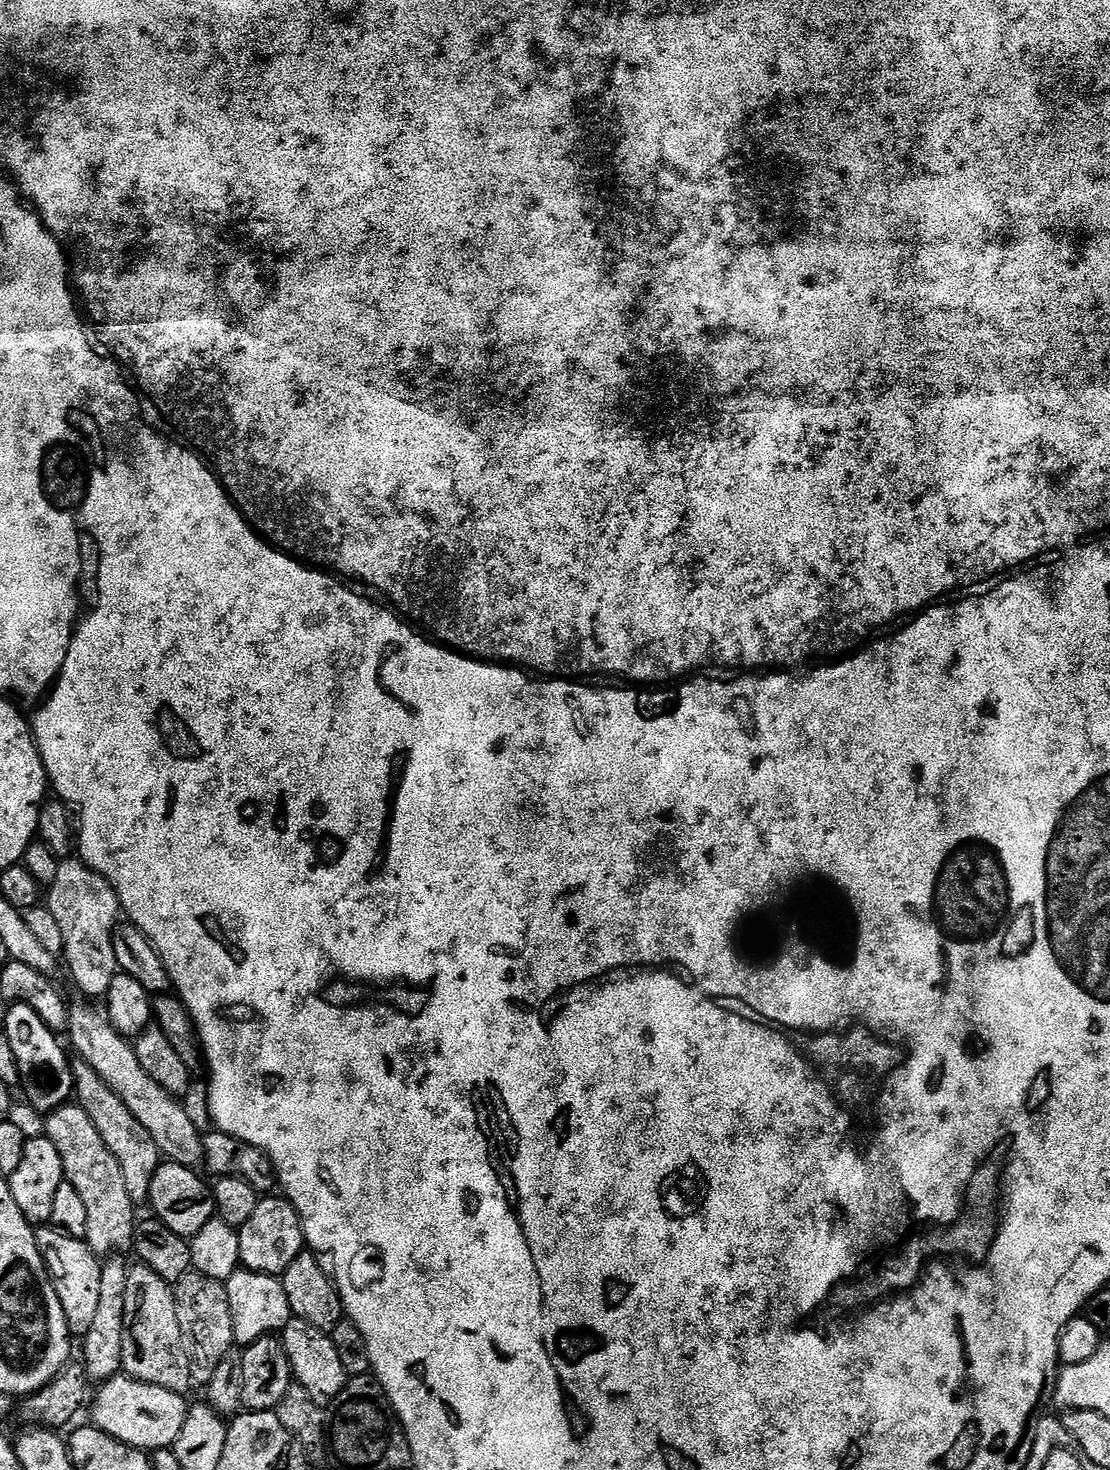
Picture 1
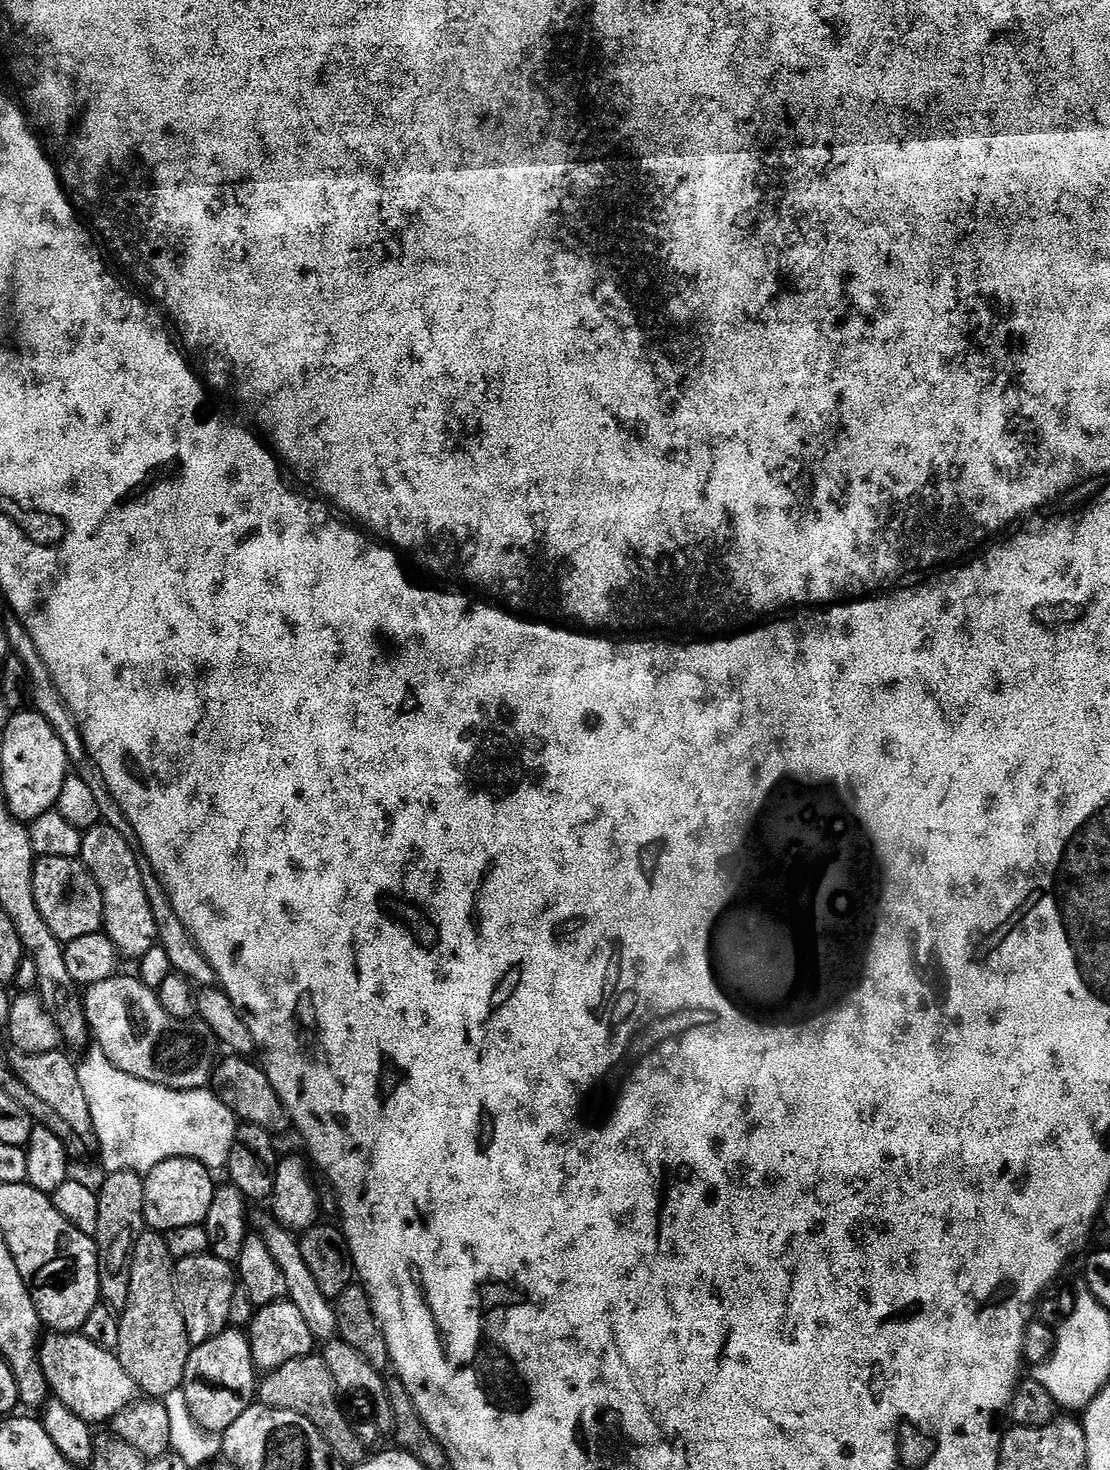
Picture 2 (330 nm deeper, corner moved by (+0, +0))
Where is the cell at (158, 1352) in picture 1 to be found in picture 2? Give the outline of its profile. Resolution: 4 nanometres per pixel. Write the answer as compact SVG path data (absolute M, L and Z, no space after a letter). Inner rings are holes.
M146 1230L134 1246L130 1298L119 1318L118 1346L114 1351L126 1374L134 1378L137 1389L148 1398L163 1398L181 1391L186 1362L194 1346L188 1340L180 1301L176 1299L176 1261L161 1233Z

